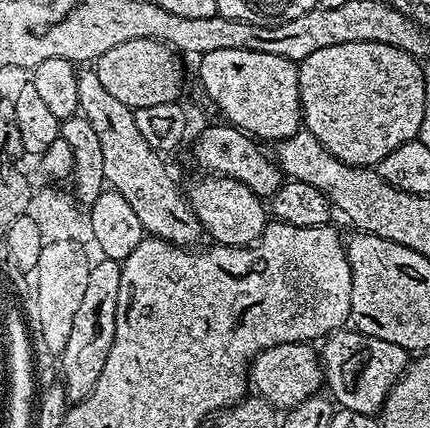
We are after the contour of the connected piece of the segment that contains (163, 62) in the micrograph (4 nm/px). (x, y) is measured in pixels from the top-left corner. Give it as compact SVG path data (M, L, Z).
M128 39L112 51L104 51L96 62L100 83L115 99L120 99L130 109L153 107L156 103L172 103L181 98L182 65L179 54L161 41L152 39Z

